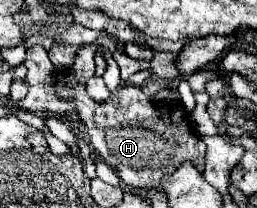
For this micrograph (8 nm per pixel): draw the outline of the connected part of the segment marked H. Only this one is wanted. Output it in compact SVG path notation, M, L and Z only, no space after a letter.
M99 38L91 44L83 45L78 51L78 57L68 73L68 85L73 89L74 95L67 99L54 97L54 85L50 85L52 73L49 72L49 62L51 61L46 49L42 45L28 47L24 65L28 67L26 81L30 89L24 101L20 101L18 105L32 113L40 113L40 111L48 111L56 115L68 112L78 113L82 123L86 125L92 147L130 187L136 187L136 189L156 187L158 181L164 175L168 175L168 167L178 167L182 161L192 161L194 167L202 171L206 145L196 133L192 133L194 129L190 127L192 125L190 113L180 103L156 105L144 95L142 87L136 87L130 83L126 83L124 87L120 85L118 91L112 95L112 99L108 99L106 103L94 103L94 99L88 95L86 84L95 74L94 53L97 46L103 45L105 39Z

